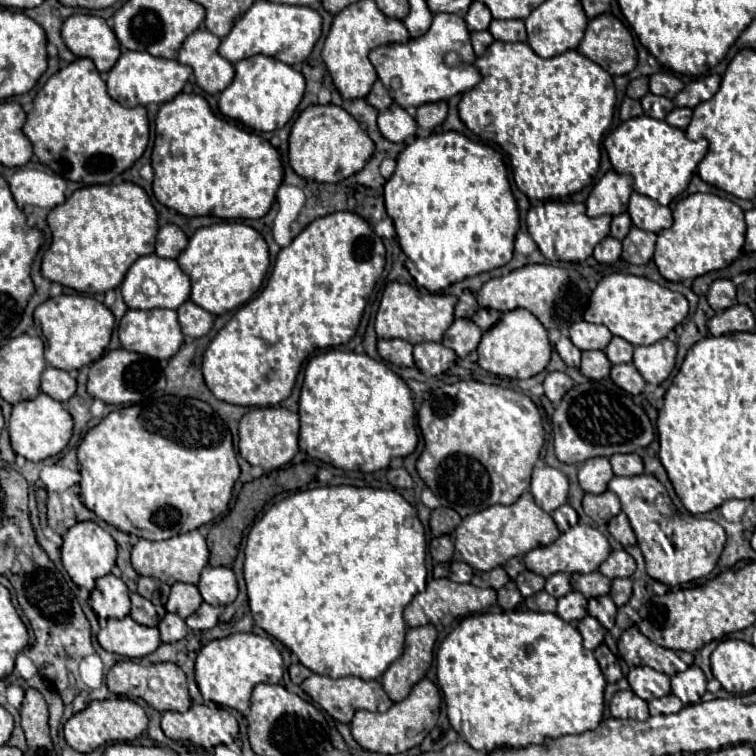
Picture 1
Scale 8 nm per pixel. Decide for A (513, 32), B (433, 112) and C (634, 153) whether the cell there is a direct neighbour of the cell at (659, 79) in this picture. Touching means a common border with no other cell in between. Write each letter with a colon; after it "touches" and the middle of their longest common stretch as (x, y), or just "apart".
A: apart
B: apart
C: apart

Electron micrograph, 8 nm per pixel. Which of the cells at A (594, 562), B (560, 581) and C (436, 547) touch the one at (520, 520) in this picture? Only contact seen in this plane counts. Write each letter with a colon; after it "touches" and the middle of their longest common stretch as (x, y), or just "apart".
A: touches (543, 545)
B: apart
C: touches (454, 547)

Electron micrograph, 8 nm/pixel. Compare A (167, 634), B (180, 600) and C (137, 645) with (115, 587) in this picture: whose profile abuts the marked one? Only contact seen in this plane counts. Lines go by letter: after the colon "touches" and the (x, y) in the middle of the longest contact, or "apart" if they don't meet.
A: apart
B: apart
C: touches (117, 618)

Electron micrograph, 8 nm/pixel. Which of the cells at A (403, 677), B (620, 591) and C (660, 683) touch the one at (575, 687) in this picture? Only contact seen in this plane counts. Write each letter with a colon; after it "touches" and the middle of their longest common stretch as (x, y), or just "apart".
A: touches (433, 657)
B: apart
C: apart

